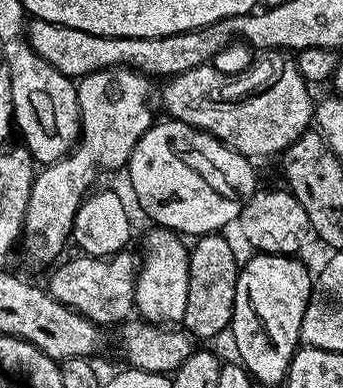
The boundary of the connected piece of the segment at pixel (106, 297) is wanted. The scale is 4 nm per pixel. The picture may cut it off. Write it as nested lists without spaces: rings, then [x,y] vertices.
[[[126,250],[107,258],[76,254],[76,259],[71,259],[68,263],[60,262],[54,268],[56,271],[52,273],[51,280],[45,283],[46,290],[50,291],[54,299],[61,301],[61,305],[81,313],[89,321],[100,325],[122,324],[125,319],[125,315],[122,315],[123,307],[129,311],[127,313],[135,311],[135,277],[141,266],[136,256],[134,259],[127,254]]]

